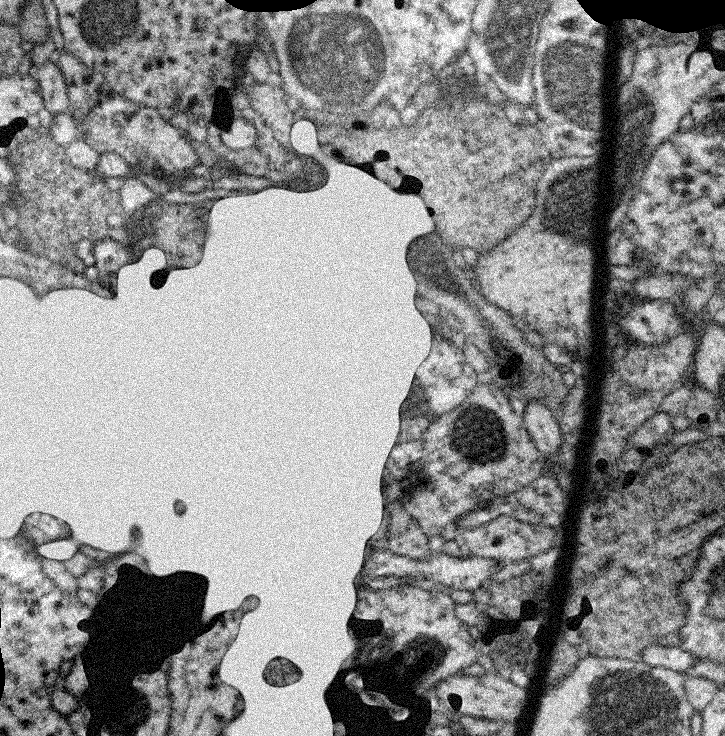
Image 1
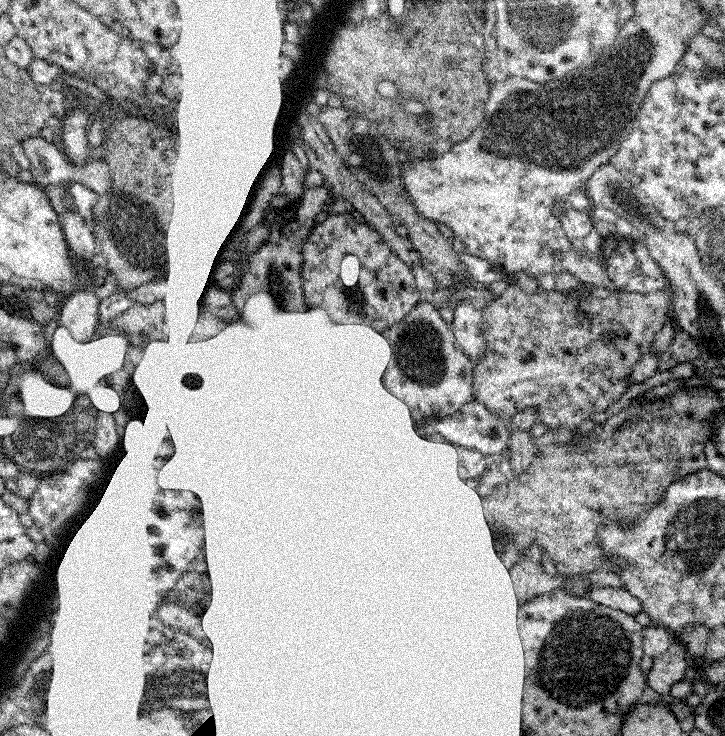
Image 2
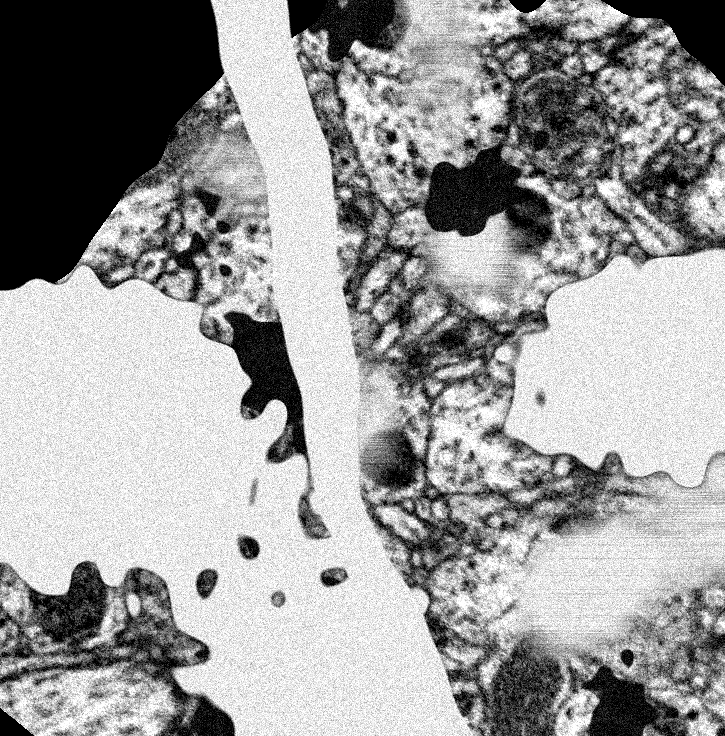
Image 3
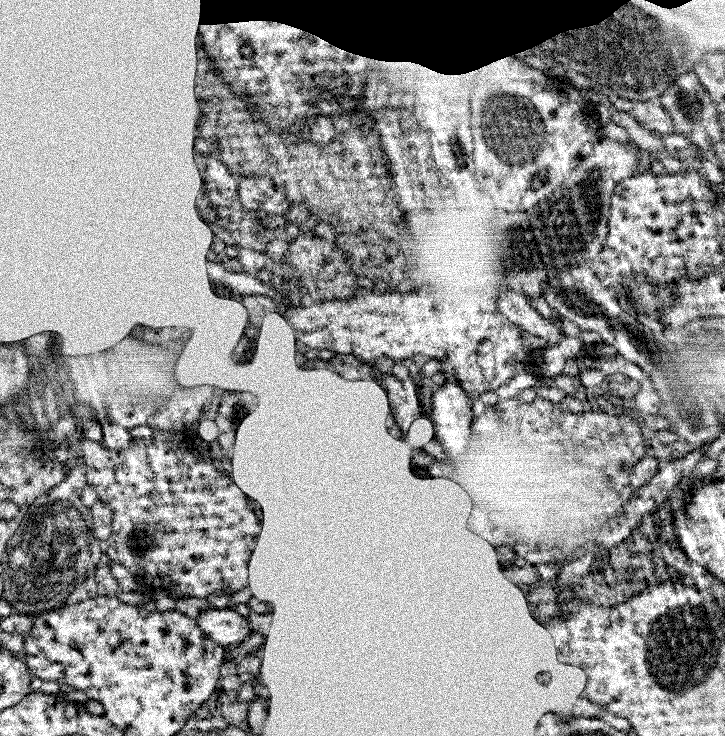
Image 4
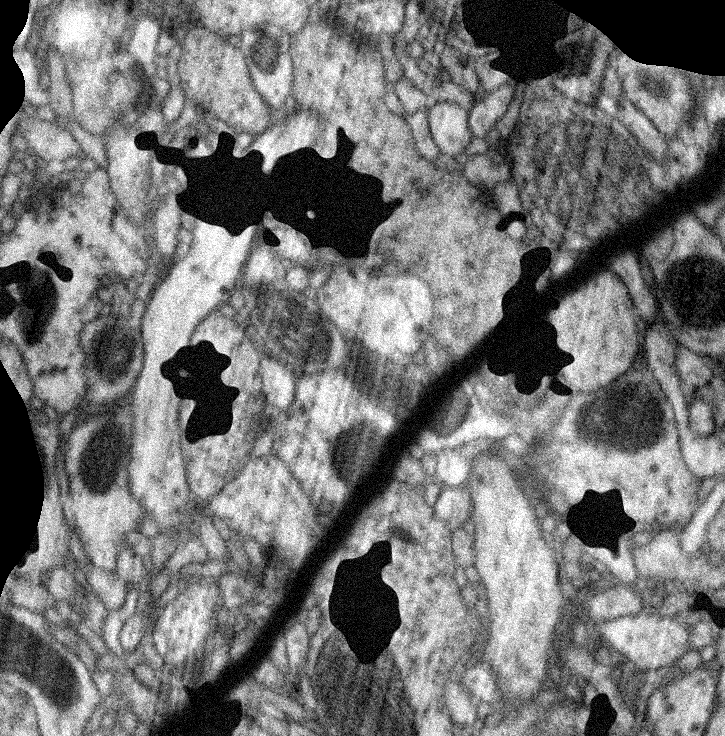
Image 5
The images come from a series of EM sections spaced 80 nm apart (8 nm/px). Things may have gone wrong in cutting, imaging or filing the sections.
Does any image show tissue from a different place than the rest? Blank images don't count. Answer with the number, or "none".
5

